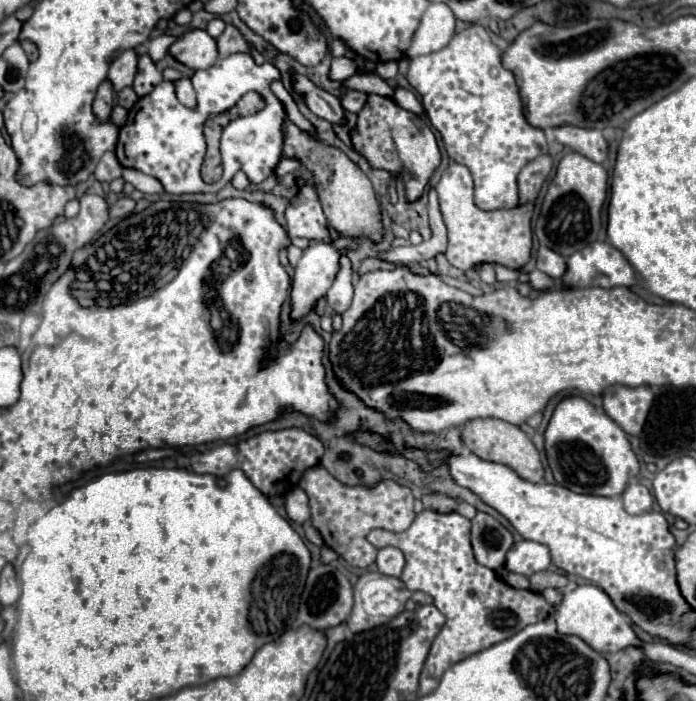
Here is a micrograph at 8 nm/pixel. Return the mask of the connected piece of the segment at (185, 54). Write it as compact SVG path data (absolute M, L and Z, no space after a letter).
M190 30L172 44L170 54L192 70L210 68L218 58L216 40L206 30Z

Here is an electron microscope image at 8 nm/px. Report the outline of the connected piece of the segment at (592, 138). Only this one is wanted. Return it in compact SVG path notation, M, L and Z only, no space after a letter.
M562 124L552 128L556 140L568 148L572 148L574 152L580 152L584 156L588 156L590 160L602 164L608 156L608 142L602 136L600 130L596 128L578 128L578 126L570 126L570 124Z

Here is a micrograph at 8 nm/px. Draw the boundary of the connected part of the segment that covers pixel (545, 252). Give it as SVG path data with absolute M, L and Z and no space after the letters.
M540 246L536 256L536 268L552 278L560 278L564 274L564 258L558 252L552 252L550 248Z

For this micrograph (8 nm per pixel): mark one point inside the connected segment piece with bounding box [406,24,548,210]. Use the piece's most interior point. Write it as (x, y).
(471, 99)

